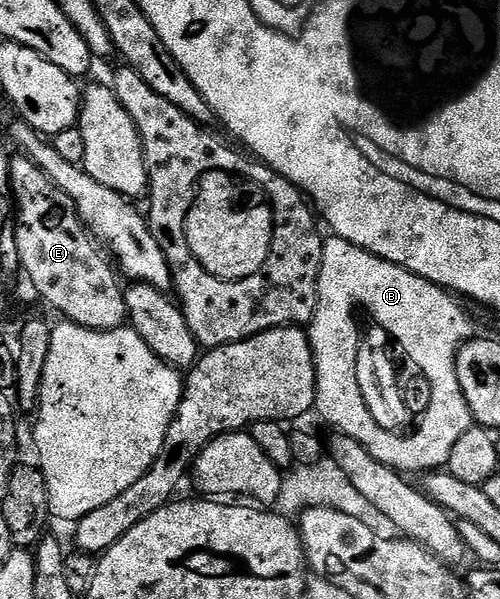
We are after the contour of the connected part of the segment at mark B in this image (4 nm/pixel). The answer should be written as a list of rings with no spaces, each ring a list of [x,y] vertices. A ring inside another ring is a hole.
[[[332,234],[325,239],[322,250],[322,266],[318,278],[318,306],[314,310],[314,318],[307,325],[308,340],[312,343],[312,357],[316,363],[316,406],[315,411],[341,436],[354,438],[354,442],[362,442],[366,450],[378,462],[390,466],[395,472],[427,474],[443,469],[450,458],[450,450],[454,450],[454,442],[466,434],[466,430],[474,427],[472,411],[466,402],[466,394],[462,394],[462,386],[458,386],[456,373],[456,351],[467,340],[473,339],[472,320],[468,312],[447,288],[440,288],[426,278],[414,274],[397,264],[386,262],[350,242],[346,238]],[[356,308],[365,308],[373,317],[375,324],[382,326],[393,341],[400,343],[400,348],[408,352],[412,360],[420,367],[422,375],[428,379],[428,388],[432,391],[432,401],[428,404],[428,413],[417,432],[407,434],[388,432],[378,422],[374,422],[374,414],[366,406],[366,398],[362,398],[360,375],[358,374],[358,350],[360,349],[361,325],[356,325]]]

